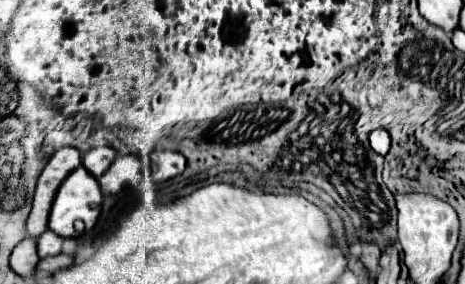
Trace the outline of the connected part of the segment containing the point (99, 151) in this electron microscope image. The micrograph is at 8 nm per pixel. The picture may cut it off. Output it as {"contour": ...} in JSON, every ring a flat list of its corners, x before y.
{"contour":[[103,146,103,148,93,148,93,150,89,150,89,152,85,154,85,158,83,158,83,166,85,166,95,178,99,178,99,176,107,170,107,166,111,166,113,160,115,160,115,150]]}

